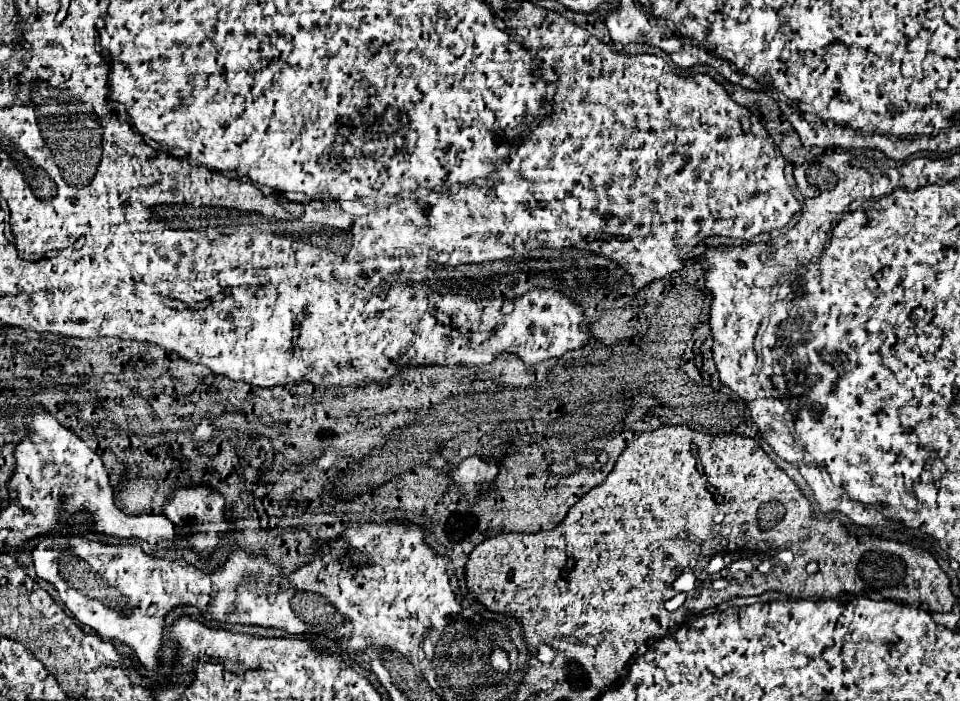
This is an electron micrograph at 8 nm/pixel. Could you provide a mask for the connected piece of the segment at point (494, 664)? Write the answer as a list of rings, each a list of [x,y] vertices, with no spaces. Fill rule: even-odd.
[[[494,647],[494,651],[490,653],[490,667],[496,673],[508,673],[510,671],[510,661],[508,661],[508,653],[502,647]]]

